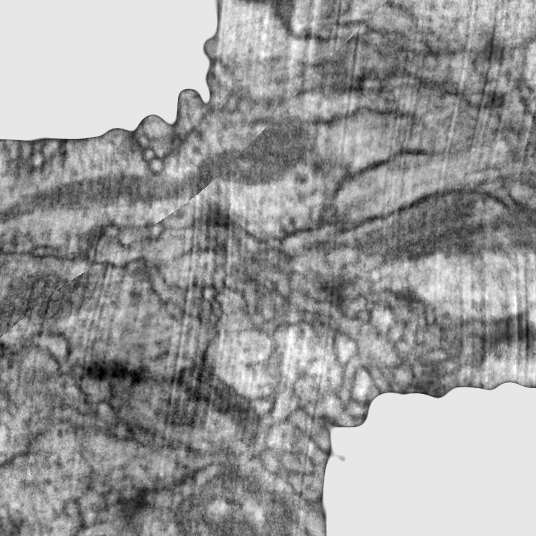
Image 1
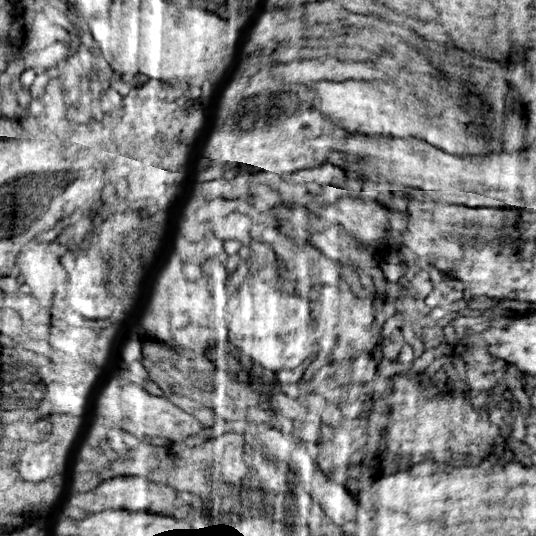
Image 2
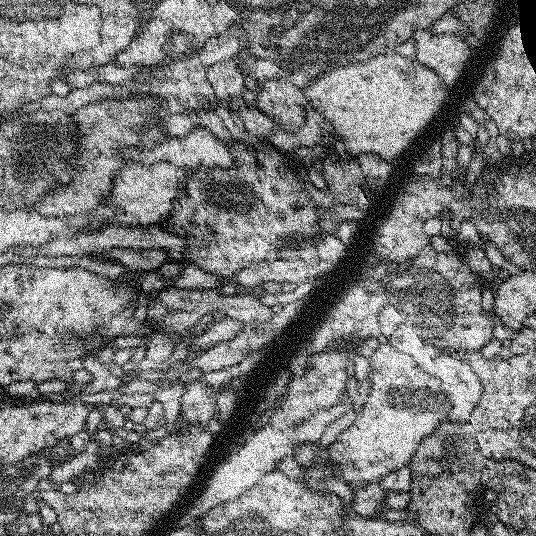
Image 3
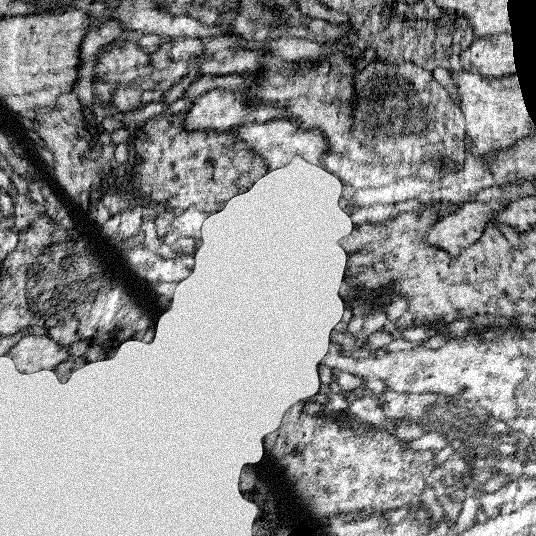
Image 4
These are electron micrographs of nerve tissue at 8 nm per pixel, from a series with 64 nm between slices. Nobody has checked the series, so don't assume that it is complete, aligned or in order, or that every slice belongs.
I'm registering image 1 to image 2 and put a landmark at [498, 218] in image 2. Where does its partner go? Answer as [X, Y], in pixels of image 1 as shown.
[438, 208]

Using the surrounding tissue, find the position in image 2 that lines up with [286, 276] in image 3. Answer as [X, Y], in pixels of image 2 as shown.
[255, 189]

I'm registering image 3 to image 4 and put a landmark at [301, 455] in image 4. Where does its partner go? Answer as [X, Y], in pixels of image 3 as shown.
[158, 479]

